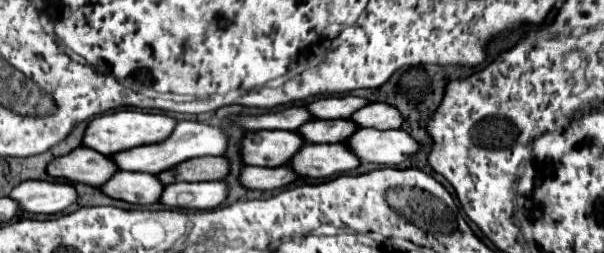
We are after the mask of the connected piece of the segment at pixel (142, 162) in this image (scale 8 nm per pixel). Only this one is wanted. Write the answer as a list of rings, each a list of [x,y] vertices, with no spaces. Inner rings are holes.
[[[180,121],[172,135],[164,139],[164,143],[152,143],[144,147],[132,147],[132,151],[120,151],[120,155],[110,155],[110,159],[118,165],[118,171],[140,171],[140,173],[152,173],[158,175],[160,171],[166,171],[184,159],[194,157],[206,157],[206,155],[222,155],[226,149],[226,135],[220,127],[198,123],[198,121]]]

